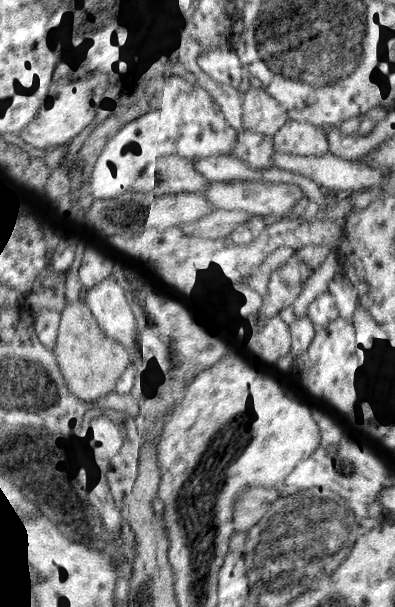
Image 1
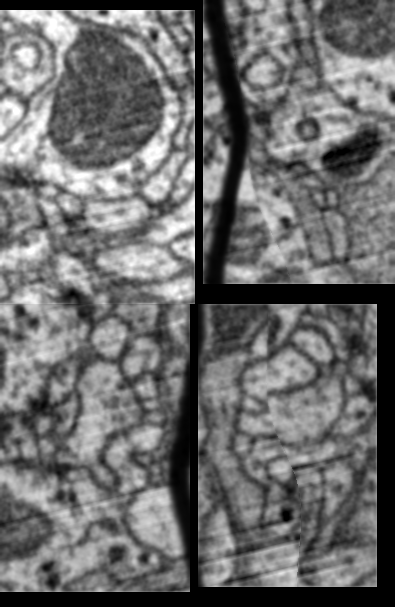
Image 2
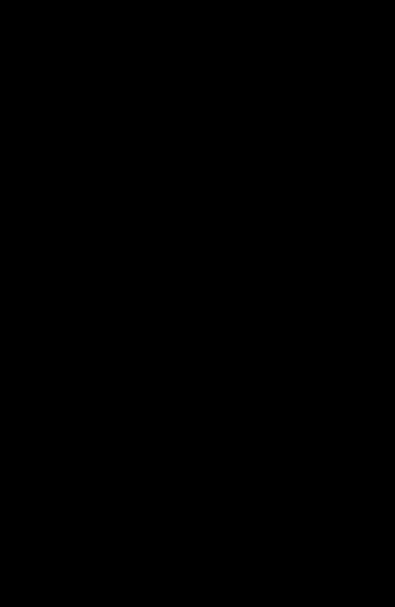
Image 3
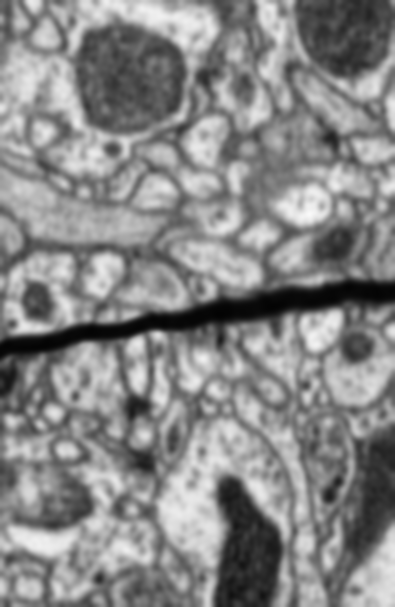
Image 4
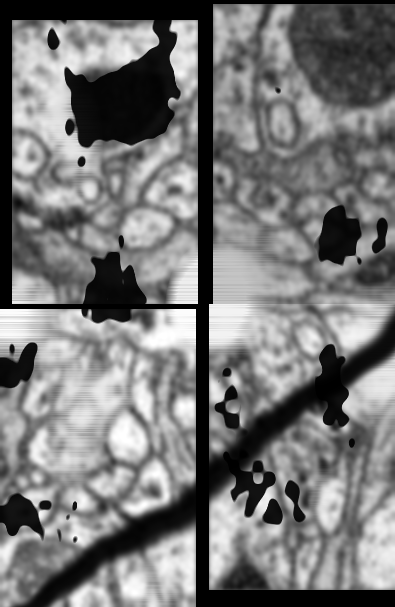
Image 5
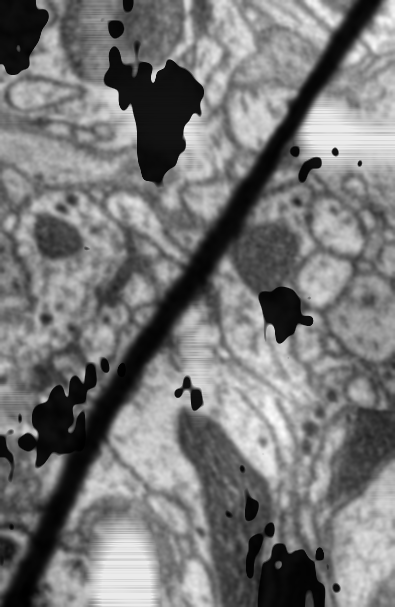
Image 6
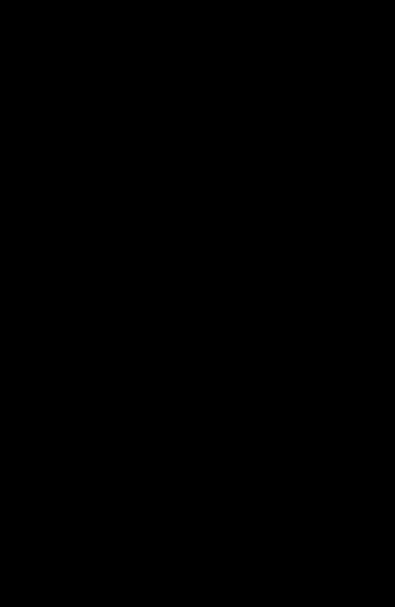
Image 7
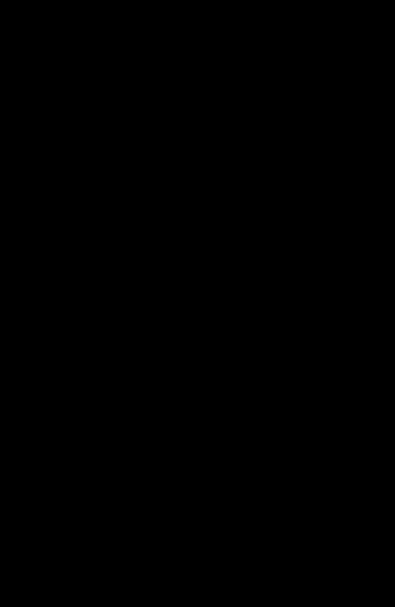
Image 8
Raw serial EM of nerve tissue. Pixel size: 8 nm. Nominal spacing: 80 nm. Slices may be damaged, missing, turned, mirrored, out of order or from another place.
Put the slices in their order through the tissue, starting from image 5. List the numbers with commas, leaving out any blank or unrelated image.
5, 4, 6, 1, 2

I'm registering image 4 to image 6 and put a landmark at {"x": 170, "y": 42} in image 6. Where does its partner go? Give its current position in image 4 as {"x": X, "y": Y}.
{"x": 165, "y": 112}

